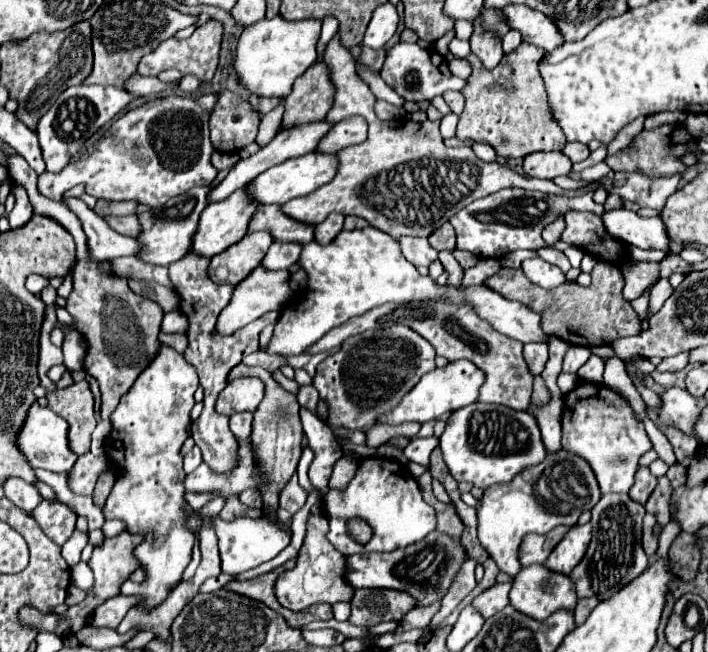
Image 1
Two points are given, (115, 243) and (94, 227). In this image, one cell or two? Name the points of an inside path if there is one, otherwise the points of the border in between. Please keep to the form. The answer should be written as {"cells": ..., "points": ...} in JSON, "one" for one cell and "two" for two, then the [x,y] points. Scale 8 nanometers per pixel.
{"cells":"one","points":[[107,233]]}

